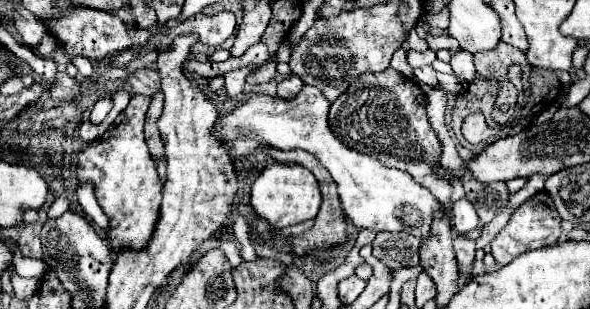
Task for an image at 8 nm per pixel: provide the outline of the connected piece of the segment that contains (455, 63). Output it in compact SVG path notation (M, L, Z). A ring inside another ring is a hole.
M460 51L452 57L450 65L454 74L461 80L472 83L475 78L475 67L473 54L467 51Z

